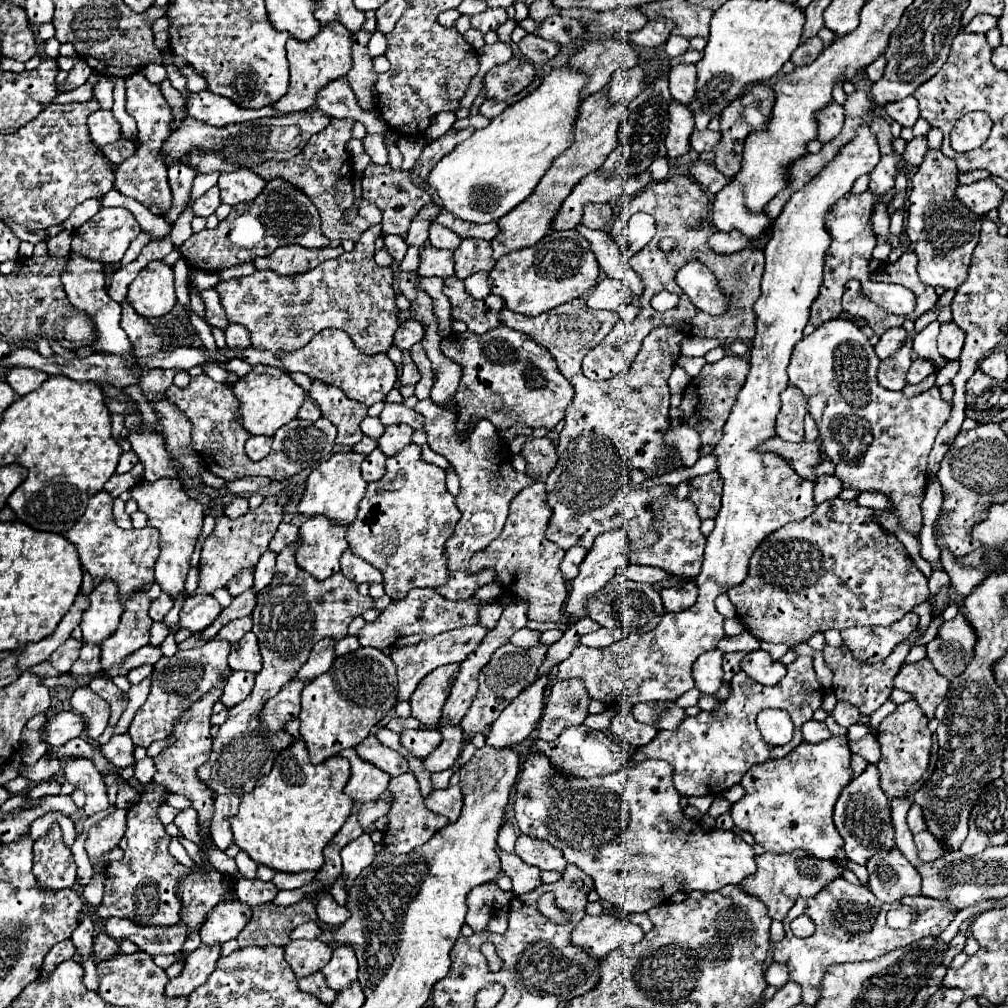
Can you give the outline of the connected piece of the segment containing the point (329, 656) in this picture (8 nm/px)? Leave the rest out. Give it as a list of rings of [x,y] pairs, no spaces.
[[[333,638],[319,640],[313,646],[307,664],[297,672],[295,678],[299,678],[299,680],[313,680],[319,674],[327,672],[331,668],[333,660],[335,660],[335,644],[337,644],[337,640],[333,640]]]

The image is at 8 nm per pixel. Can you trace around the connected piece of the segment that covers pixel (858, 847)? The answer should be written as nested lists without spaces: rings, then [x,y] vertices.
[[[869,764],[867,770],[857,776],[843,792],[835,804],[833,814],[835,826],[845,840],[845,854],[857,864],[867,864],[867,860],[881,852],[895,848],[895,830],[891,822],[891,804],[879,786],[879,770],[875,764]]]

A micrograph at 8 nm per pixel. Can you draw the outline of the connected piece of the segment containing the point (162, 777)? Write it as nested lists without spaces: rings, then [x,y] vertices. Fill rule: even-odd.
[[[225,678],[221,682],[217,682],[217,686],[213,686],[213,690],[205,696],[201,696],[193,708],[185,710],[185,714],[181,714],[181,718],[177,718],[177,726],[173,728],[173,744],[163,748],[159,756],[155,756],[155,776],[153,782],[167,786],[173,794],[181,794],[187,796],[193,802],[193,808],[199,814],[199,824],[203,834],[209,834],[209,820],[213,816],[213,796],[215,792],[209,790],[197,776],[197,766],[201,766],[203,762],[207,762],[209,758],[209,750],[211,750],[211,734],[209,734],[209,718],[211,718],[211,708],[215,702],[219,702],[221,694],[223,694],[223,686],[225,686]]]

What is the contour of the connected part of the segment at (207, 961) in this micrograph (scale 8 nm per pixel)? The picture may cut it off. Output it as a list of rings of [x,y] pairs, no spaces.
[[[221,944],[217,946],[199,946],[185,960],[185,970],[181,976],[169,980],[167,996],[189,996],[197,986],[201,986],[209,974],[215,970],[215,964],[221,956]]]

